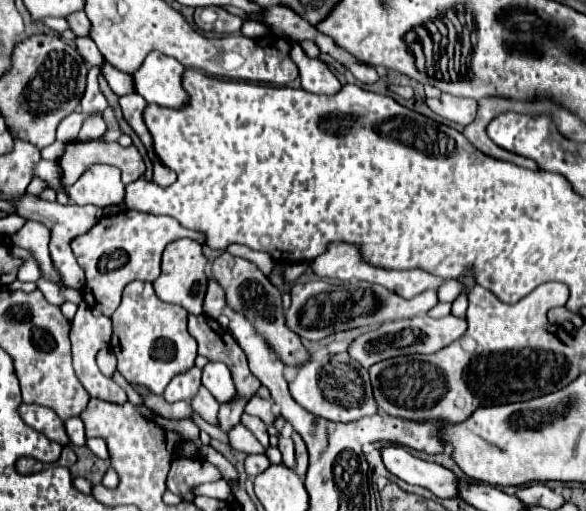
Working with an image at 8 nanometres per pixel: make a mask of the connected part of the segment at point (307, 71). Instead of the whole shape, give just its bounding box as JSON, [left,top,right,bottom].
[291,44,341,96]

